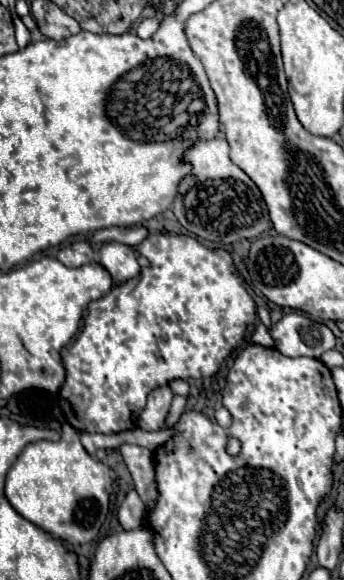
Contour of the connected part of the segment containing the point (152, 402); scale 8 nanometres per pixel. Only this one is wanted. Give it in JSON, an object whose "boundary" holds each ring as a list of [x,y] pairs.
{"boundary":[[[170,386],[164,388],[156,388],[148,394],[148,404],[144,408],[144,412],[140,412],[138,418],[138,426],[142,430],[160,430],[166,422],[170,404],[172,404],[172,390]]]}

